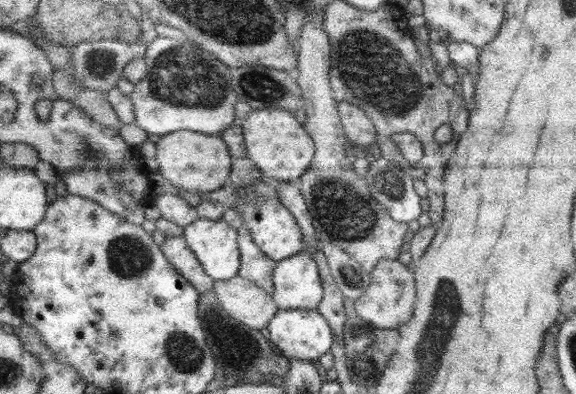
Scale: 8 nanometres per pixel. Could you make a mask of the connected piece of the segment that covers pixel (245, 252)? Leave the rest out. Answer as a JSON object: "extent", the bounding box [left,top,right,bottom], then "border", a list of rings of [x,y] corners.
{"extent":[240,225,279,295],"border":[[[242,225],[240,234],[240,248],[244,262],[242,263],[240,275],[252,280],[265,288],[269,294],[274,295],[276,290],[276,280],[274,279],[279,261],[273,259],[257,245],[252,233],[248,230],[248,225]]]}

